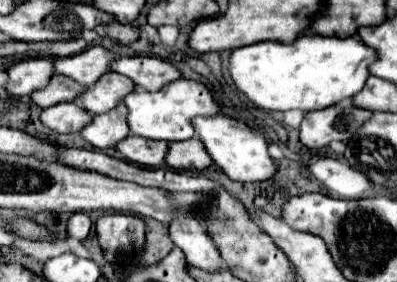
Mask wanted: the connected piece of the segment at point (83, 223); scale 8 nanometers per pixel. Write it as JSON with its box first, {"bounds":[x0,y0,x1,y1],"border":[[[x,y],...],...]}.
{"bounds":[68,212,92,240],"border":[[[76,212],[68,220],[68,236],[72,236],[72,238],[86,240],[86,236],[90,234],[90,228],[92,228],[92,220],[84,212]]]}

